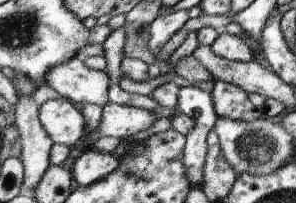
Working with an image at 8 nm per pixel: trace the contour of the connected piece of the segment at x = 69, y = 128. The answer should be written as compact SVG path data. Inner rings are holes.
M66 98L48 100L39 107L39 120L54 144L72 147L86 129L82 113Z

